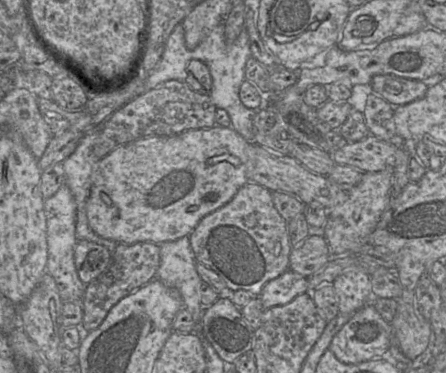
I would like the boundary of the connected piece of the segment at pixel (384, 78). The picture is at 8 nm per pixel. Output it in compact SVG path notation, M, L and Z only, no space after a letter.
M394 74L375 75L370 86L373 93L381 96L394 107L423 98L429 88L424 81L407 79Z

